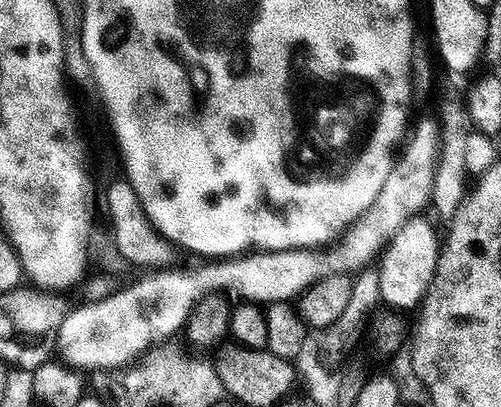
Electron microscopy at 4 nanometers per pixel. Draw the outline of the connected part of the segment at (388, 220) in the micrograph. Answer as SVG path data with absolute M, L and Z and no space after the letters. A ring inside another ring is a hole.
M434 118L420 120L416 126L413 125L412 131L400 155L393 163L386 182L382 184L382 190L379 191L375 203L371 204L359 220L345 229L345 233L333 246L318 251L315 249L276 252L262 250L258 253L251 252L233 257L229 261L230 284L242 295L240 297L264 306L273 302L290 302L324 277L349 275L367 267L398 229L413 216L419 215L424 210L422 208L426 208L431 201L434 170L439 152L439 121ZM372 258L373 260L370 260Z

